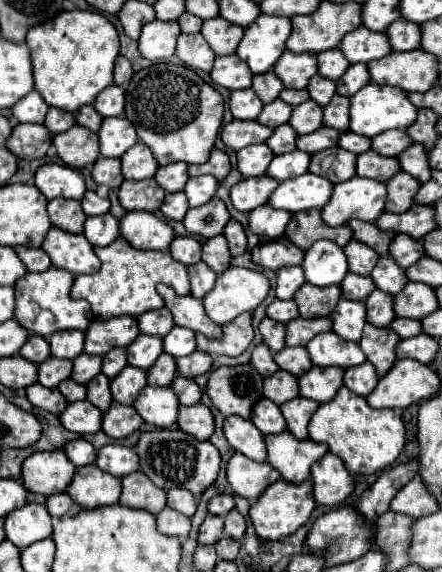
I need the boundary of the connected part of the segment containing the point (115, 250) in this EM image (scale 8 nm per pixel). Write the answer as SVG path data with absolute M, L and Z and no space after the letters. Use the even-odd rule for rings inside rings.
M117 238L109 246L95 248L95 254L101 260L101 268L95 274L81 274L75 278L71 288L71 298L85 298L91 304L91 310L97 318L115 318L129 314L133 318L141 316L147 310L163 308L163 298L157 294L155 286L165 282L179 294L189 294L189 276L187 266L179 264L161 250L137 250L125 238Z

